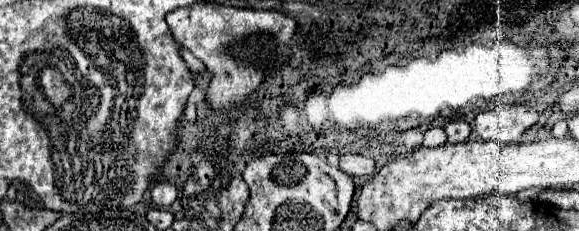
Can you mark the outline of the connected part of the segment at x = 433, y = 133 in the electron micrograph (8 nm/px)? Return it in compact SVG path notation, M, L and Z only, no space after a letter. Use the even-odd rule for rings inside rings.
M430 128L424 132L424 140L422 140L424 148L438 148L442 144L446 144L446 134L442 132L442 128Z

